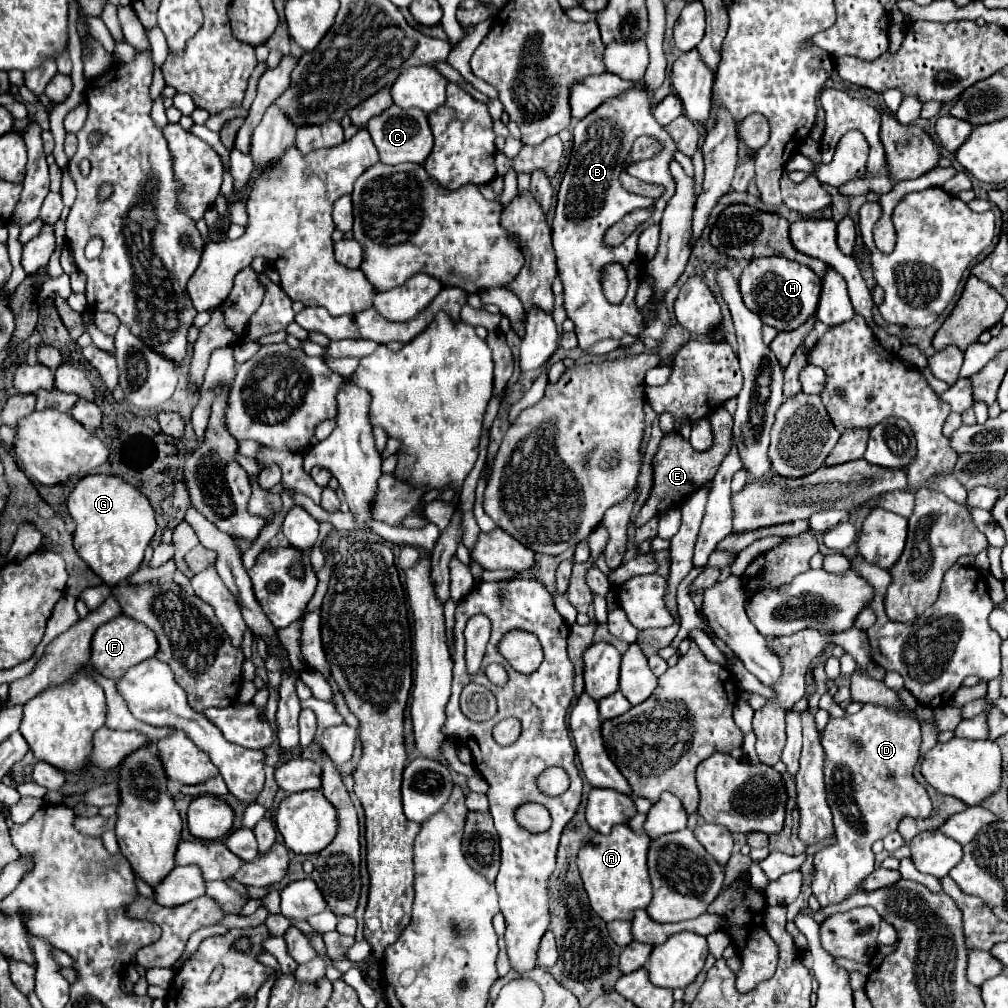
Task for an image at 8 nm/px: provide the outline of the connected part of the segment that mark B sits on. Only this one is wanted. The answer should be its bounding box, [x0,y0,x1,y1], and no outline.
[552,84,676,348]

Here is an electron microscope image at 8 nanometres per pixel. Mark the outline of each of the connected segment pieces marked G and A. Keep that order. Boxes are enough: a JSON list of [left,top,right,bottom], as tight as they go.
[[68,476,156,586],[578,824,652,920]]

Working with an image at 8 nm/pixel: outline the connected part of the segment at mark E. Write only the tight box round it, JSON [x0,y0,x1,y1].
[636,408,732,526]

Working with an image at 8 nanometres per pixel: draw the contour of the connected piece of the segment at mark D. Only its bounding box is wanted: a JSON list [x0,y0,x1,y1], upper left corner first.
[810,704,932,908]

